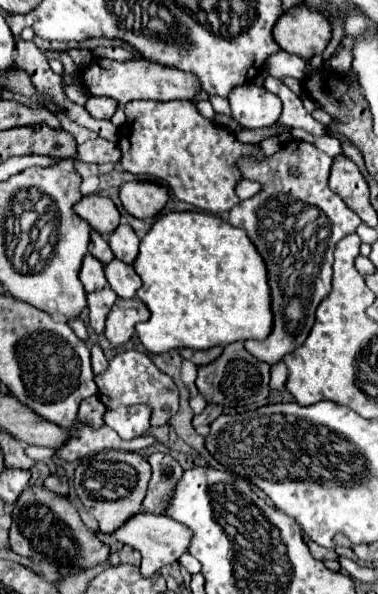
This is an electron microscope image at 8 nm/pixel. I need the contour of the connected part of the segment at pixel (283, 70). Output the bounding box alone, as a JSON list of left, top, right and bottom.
[265,52,307,80]

